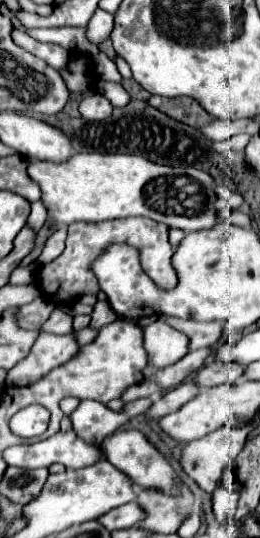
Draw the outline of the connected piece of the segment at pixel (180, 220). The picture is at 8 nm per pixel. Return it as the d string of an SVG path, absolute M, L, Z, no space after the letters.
M77 153L69 157L65 163L29 159L27 175L39 185L41 201L47 209L47 215L57 223L73 223L73 221L107 221L119 217L149 217L153 221L165 223L167 227L189 231L209 229L217 221L215 209L215 181L209 173L199 171L195 167L167 167L151 163L137 155L99 155L99 153Z

